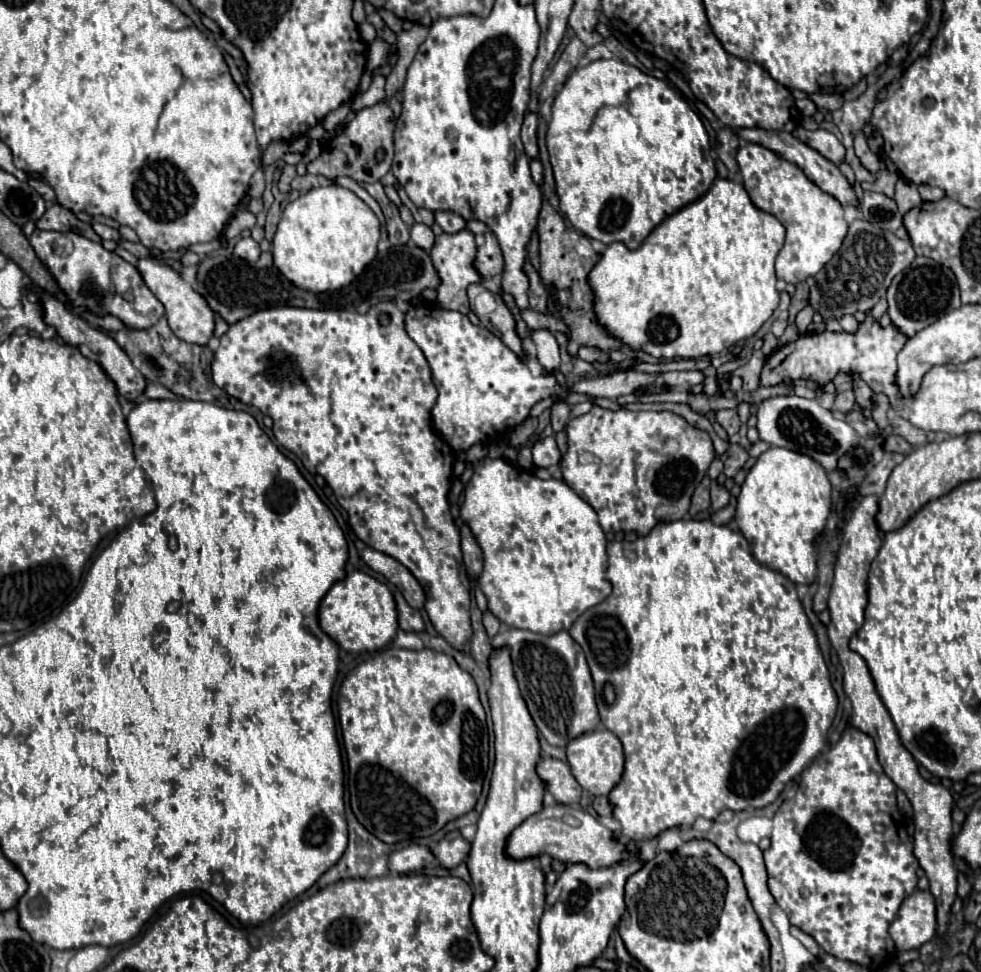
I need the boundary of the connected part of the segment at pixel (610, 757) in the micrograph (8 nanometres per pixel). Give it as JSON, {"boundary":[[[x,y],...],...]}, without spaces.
{"boundary":[[[598,728],[592,732],[586,732],[578,738],[574,738],[568,748],[566,748],[568,764],[578,780],[578,784],[588,790],[592,796],[606,796],[610,790],[620,782],[622,772],[624,772],[624,754],[622,754],[622,744],[616,734],[612,734],[606,728]]]}

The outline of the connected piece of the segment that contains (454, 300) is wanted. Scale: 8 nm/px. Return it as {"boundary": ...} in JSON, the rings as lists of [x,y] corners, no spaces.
{"boundary":[[[462,230],[458,234],[442,234],[436,238],[436,244],[432,248],[432,264],[436,266],[438,278],[440,278],[440,286],[438,290],[438,306],[444,310],[456,310],[462,314],[468,314],[468,296],[466,296],[466,288],[474,282],[482,282],[482,276],[474,270],[472,262],[476,256],[476,244],[474,244],[474,234],[468,230]]]}

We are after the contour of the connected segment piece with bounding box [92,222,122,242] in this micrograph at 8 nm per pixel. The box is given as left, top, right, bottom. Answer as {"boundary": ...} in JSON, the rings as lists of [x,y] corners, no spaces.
{"boundary":[[[92,222],[92,228],[96,230],[96,234],[98,234],[102,240],[114,240],[114,242],[120,242],[120,240],[122,240],[122,236],[120,236],[120,232],[118,232],[118,230],[108,228],[108,226],[104,226],[104,224]]]}

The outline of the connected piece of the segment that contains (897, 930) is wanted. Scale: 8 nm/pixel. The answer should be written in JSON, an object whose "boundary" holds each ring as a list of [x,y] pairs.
{"boundary":[[[916,890],[908,896],[896,920],[890,926],[890,936],[896,950],[918,950],[936,934],[936,904],[930,890]]]}

